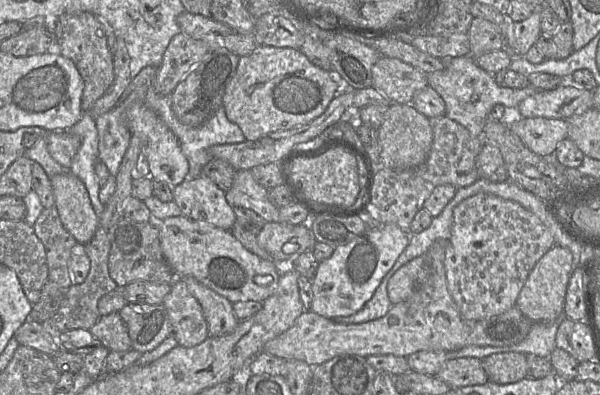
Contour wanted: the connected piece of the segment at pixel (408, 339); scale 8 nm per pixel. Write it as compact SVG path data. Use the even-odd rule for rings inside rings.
M447 239L436 240L423 255L425 266L422 269L421 279L417 280L416 288L412 295L391 306L385 316L360 324L338 323L305 310L286 332L270 340L263 347L263 352L286 360L299 360L314 367L338 355L358 355L369 357L372 355L394 355L405 357L422 350L452 352L467 346L510 346L521 343L529 334L533 322L514 305L501 314L480 321L465 320L448 290L444 258L449 244Z

